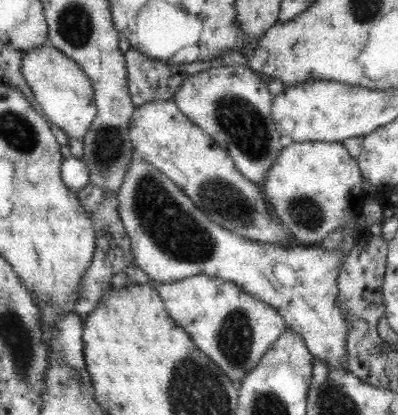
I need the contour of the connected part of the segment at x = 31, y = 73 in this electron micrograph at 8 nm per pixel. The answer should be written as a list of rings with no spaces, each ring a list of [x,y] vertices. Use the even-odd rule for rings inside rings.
[[[40,46],[23,53],[22,75],[35,95],[42,115],[55,127],[64,131],[70,139],[82,140],[96,118],[95,90],[88,75],[75,59],[68,58],[54,46]]]

